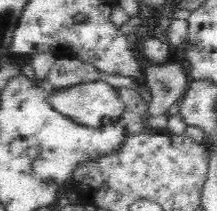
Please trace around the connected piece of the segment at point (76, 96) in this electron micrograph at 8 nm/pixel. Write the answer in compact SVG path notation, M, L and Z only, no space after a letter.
M104 80L57 90L50 94L48 101L73 122L95 129L121 122L126 106L118 89Z

